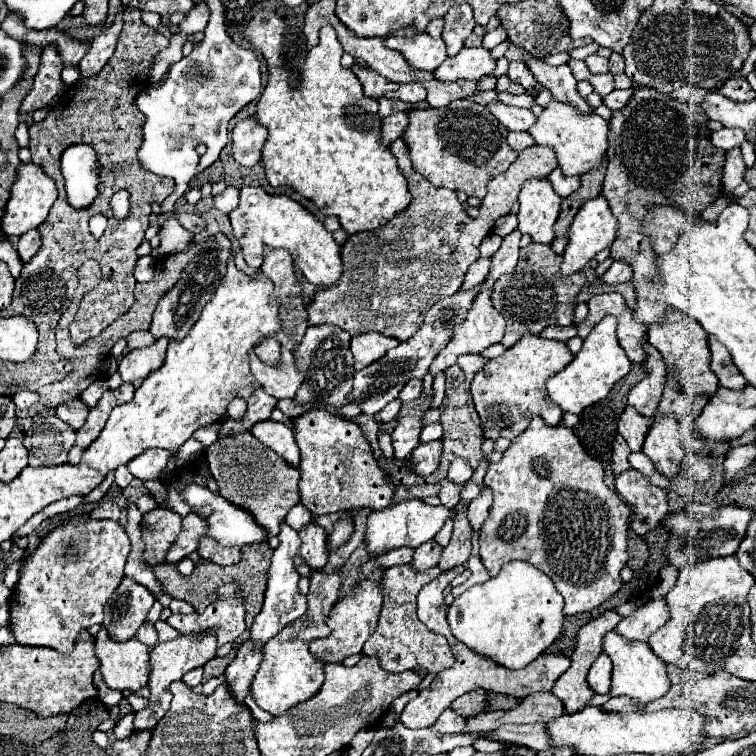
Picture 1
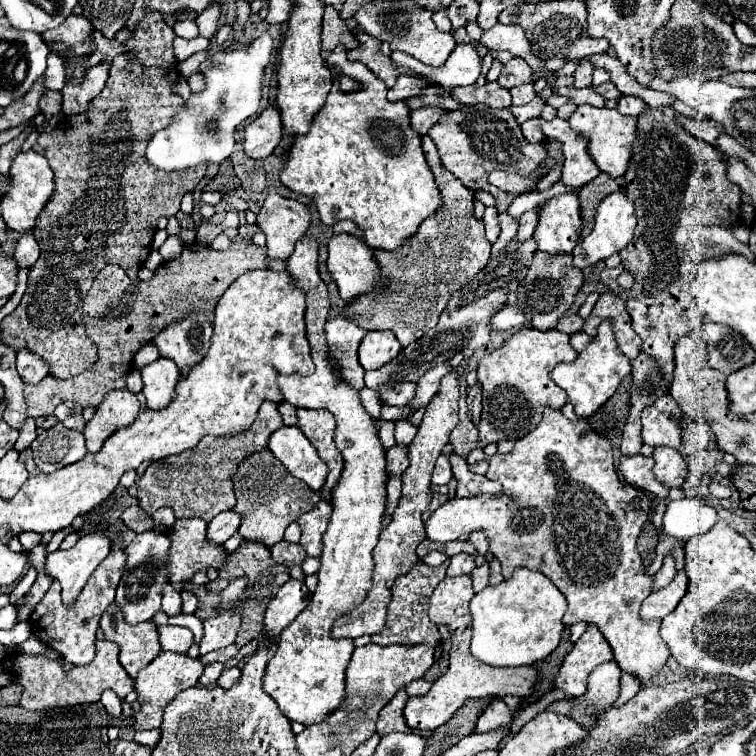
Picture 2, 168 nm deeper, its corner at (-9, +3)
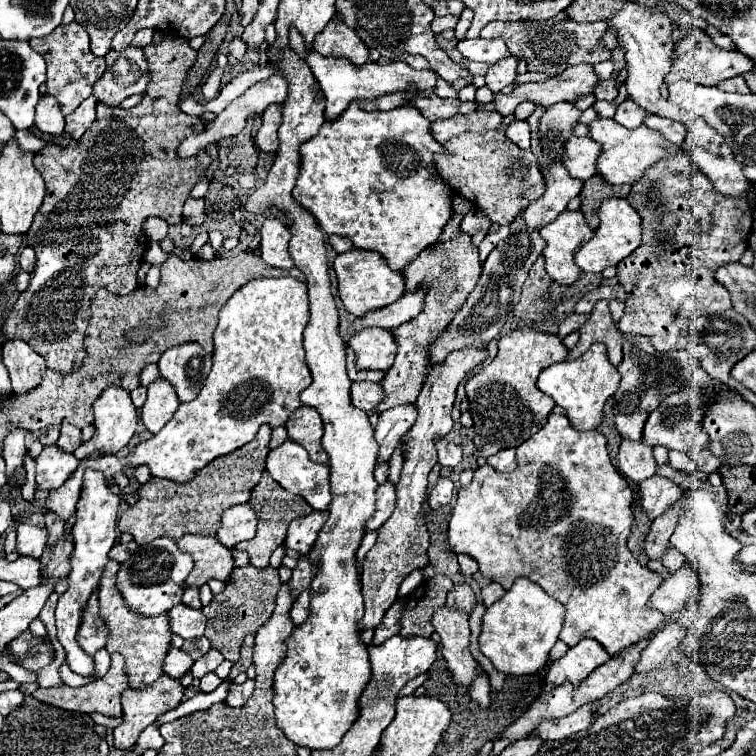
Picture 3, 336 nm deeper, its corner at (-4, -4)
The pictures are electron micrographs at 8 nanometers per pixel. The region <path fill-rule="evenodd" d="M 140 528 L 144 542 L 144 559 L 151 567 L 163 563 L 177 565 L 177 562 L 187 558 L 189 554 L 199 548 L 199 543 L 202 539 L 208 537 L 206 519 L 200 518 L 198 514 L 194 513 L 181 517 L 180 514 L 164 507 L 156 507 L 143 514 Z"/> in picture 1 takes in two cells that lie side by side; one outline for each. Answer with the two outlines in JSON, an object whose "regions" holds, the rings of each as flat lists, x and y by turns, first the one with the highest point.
{"regions":[[[156,507,140,522,144,559,149,566,166,563,167,551,182,531,182,517,168,508]],[[187,514,182,517,182,531,177,541,168,548,166,563,176,564,199,548,202,539,208,537,208,525,206,519,198,514]]]}

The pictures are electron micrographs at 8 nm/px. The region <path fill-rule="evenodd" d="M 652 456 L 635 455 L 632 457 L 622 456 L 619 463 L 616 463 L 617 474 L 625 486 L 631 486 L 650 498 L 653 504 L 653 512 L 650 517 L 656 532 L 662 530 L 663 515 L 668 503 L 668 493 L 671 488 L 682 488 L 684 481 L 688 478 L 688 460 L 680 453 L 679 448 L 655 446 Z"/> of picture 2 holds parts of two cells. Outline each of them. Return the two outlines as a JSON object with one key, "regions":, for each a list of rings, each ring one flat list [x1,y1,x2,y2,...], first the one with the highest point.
{"regions":[[[655,446,652,453,653,472,656,480,670,488,682,488,688,478,688,460,680,453,679,448]],[[635,455,622,456,616,463,617,474,625,486,631,486,650,498,653,512,650,517,656,532,662,530,663,515,668,503,668,493,671,488,661,481,656,480,653,472,654,460,651,456]]]}

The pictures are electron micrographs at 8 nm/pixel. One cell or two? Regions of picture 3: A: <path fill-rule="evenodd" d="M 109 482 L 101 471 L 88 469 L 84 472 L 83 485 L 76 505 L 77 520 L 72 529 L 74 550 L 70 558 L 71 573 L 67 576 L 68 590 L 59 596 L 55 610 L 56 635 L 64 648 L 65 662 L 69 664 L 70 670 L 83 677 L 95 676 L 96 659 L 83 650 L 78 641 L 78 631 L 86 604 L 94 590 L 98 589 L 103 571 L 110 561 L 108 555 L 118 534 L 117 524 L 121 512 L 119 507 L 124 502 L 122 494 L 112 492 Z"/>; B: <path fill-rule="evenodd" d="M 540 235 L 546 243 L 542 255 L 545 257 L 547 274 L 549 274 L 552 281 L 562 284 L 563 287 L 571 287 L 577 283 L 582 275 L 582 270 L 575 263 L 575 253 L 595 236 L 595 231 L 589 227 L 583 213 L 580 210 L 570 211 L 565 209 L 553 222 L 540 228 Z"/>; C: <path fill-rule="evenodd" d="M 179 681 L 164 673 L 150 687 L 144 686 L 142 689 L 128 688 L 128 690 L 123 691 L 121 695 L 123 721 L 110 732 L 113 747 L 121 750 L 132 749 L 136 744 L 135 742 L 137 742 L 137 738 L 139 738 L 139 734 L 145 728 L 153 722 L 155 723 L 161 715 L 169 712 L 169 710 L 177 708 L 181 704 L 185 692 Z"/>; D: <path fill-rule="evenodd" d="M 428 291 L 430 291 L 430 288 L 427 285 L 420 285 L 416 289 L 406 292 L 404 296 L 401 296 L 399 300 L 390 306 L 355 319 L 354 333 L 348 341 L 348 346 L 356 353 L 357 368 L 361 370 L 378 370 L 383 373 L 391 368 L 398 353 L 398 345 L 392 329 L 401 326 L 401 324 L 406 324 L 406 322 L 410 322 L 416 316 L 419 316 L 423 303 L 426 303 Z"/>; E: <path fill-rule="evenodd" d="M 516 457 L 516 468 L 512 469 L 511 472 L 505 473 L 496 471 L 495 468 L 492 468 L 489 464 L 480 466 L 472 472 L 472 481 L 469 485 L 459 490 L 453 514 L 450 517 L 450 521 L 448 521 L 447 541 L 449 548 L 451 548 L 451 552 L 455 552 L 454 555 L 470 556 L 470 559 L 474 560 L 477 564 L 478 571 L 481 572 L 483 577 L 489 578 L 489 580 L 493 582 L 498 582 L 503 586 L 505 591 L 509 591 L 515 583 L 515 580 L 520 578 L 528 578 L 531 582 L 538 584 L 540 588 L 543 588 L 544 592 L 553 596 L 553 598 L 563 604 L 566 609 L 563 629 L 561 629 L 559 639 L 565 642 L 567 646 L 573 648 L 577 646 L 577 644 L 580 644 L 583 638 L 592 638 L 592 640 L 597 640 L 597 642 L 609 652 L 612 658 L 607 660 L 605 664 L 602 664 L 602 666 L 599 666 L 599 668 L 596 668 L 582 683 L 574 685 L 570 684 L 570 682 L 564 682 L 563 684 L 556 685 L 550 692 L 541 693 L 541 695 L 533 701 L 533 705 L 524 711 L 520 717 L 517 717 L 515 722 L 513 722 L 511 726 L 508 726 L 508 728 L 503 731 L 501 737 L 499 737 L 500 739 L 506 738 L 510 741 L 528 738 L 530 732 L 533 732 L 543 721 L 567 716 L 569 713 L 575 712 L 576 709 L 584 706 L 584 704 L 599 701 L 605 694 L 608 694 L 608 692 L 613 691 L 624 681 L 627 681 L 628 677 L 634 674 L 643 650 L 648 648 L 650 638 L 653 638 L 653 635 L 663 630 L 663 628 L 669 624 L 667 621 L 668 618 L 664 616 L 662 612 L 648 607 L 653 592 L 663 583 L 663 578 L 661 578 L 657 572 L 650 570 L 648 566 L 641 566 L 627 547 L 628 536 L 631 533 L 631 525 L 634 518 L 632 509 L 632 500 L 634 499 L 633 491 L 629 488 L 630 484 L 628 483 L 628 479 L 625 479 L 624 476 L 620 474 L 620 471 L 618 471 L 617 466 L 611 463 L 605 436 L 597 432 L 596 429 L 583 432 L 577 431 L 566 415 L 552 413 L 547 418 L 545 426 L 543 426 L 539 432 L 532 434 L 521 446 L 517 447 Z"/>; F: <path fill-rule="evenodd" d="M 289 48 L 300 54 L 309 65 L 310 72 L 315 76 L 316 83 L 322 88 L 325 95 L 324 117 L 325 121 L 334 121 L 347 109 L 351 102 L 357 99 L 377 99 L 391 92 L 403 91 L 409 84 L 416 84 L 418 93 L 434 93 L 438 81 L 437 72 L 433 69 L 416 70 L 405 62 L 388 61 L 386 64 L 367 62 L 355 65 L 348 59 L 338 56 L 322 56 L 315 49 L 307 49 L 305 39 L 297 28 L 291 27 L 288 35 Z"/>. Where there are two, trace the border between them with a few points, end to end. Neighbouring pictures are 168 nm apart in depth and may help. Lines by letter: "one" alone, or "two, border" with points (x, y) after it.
A: one
B: one
C: one
D: two, border (391, 330), (386, 327), (370, 326), (354, 331)
E: two, border (649, 638), (645, 637), (631, 643), (612, 657)
F: one

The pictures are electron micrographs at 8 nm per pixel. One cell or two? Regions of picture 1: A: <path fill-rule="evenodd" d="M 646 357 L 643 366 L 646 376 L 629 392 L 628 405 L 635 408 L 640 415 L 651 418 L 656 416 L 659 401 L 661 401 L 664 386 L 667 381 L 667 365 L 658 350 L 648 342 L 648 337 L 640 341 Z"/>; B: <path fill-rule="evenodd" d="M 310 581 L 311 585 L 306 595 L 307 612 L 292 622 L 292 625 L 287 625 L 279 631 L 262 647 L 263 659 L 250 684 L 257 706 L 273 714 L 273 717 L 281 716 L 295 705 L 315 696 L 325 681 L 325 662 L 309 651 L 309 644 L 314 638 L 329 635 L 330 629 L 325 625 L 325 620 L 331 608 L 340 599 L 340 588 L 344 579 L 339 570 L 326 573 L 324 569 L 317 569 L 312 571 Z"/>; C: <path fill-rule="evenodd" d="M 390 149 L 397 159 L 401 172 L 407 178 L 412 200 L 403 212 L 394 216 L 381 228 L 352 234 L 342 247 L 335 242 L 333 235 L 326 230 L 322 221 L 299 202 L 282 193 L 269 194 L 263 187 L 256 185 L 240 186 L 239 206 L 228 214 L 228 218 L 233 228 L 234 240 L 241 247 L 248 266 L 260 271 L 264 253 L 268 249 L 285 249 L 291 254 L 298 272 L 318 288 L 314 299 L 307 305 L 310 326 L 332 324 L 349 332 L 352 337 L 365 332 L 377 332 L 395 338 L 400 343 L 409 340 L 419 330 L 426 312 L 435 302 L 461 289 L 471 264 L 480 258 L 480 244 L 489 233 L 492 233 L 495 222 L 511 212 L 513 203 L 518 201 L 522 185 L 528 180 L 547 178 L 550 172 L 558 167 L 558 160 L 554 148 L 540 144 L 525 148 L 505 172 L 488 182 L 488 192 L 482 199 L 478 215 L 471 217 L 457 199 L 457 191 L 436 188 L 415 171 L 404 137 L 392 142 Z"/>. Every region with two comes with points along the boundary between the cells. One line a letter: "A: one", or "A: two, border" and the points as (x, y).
A: one
B: one
C: two, border (341, 247), (340, 257), (343, 268), (339, 281), (334, 285), (318, 288)

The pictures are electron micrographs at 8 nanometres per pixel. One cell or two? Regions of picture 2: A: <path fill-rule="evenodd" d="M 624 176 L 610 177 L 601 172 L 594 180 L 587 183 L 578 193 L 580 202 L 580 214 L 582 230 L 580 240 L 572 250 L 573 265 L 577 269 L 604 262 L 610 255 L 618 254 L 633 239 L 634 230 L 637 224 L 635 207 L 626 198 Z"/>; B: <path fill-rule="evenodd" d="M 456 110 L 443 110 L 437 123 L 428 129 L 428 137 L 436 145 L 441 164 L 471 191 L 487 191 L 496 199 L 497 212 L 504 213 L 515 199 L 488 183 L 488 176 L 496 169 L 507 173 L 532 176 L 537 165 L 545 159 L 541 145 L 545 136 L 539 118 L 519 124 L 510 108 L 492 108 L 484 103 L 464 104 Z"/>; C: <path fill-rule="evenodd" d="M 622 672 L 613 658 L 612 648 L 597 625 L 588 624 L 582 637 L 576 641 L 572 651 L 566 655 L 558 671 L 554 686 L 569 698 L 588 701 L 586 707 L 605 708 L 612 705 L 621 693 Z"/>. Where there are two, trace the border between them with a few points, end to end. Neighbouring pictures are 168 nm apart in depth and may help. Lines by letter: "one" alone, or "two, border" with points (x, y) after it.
A: two, border (624, 192), (612, 192), (597, 205), (593, 215), (592, 228), (580, 240)
B: two, border (520, 124), (519, 127), (523, 136), (532, 143), (538, 142), (540, 144)
C: two, border (612, 659), (601, 662), (587, 676), (586, 690), (581, 699)

